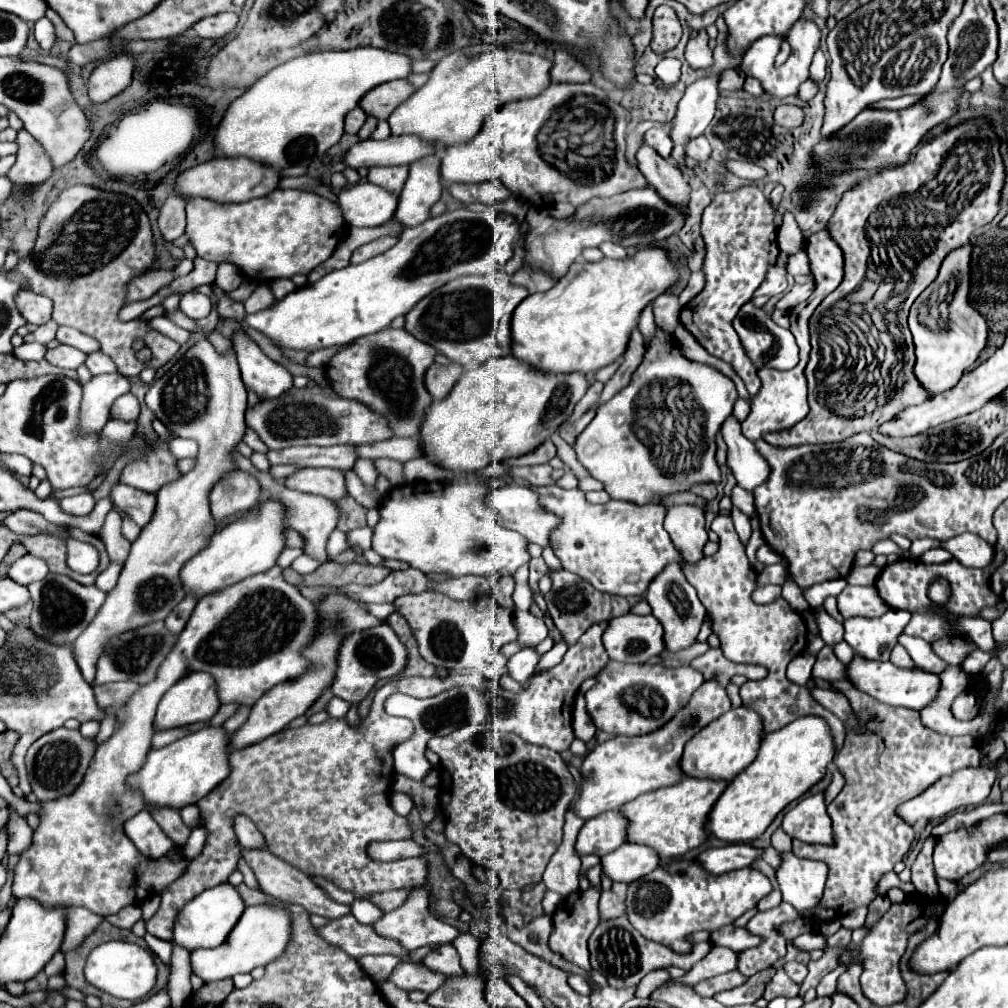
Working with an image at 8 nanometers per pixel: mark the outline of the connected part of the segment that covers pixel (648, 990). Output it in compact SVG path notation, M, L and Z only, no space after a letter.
M660 968L660 970L652 970L652 974L646 974L640 984L636 986L636 994L638 998L648 998L656 988L660 988L662 984L666 984L670 980L670 974L666 968Z

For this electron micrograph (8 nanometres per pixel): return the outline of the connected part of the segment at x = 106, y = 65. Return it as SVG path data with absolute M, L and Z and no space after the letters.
M126 54L112 56L98 64L88 78L88 96L92 102L108 102L132 82L134 60Z

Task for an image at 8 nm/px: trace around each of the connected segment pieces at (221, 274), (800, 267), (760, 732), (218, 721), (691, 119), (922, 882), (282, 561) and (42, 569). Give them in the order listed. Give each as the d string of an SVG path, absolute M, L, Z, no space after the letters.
M222 264L218 268L218 274L216 274L216 284L224 290L224 292L232 292L236 290L240 284L242 284L242 274L238 272L238 268L232 268L232 264Z
M804 250L792 254L792 256L788 258L788 266L786 266L786 270L788 270L790 276L808 274L808 270L810 270L810 266L808 266L808 254L806 254Z
M746 706L732 708L730 712L716 718L706 728L702 728L702 732L696 734L696 738L692 738L686 744L682 758L682 772L694 778L712 778L730 782L736 774L740 774L746 766L750 766L756 760L762 738L764 738L764 724L760 720L760 714L756 714L752 708Z
M222 704L220 710L216 712L216 716L214 716L208 724L212 724L212 726L222 726L232 714L236 714L238 708L240 708L240 704Z
M720 72L710 74L706 78L696 80L686 88L684 98L678 104L678 112L670 124L670 136L674 140L672 158L684 164L684 140L692 140L692 136L700 136L716 112L716 102L720 98L718 90Z
M930 836L926 838L916 862L912 864L912 884L916 886L916 890L928 898L938 894L938 884L934 880L934 864L932 864L932 852L936 846L936 838Z
M286 548L286 550L280 554L280 558L278 558L278 562L276 562L276 564L278 564L280 568L288 568L288 566L290 566L290 564L292 564L292 562L294 562L294 560L300 556L300 554L302 554L302 550Z
M22 556L16 560L10 568L10 578L22 586L28 586L36 580L44 580L48 574L48 566L42 560L36 560L34 556Z

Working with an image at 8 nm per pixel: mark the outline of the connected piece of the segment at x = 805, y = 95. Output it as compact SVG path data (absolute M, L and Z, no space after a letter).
M809 78L800 85L798 97L802 101L810 100L817 94L818 89L818 84Z

